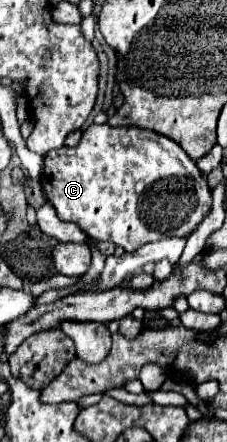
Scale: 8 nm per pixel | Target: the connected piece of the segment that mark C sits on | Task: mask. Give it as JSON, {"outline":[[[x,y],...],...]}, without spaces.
{"outline":[[[89,125],[83,131],[77,147],[63,145],[57,151],[45,155],[43,167],[43,191],[49,203],[55,207],[57,217],[79,225],[91,239],[113,241],[125,251],[137,251],[149,241],[163,237],[185,237],[195,231],[201,219],[211,209],[211,189],[205,175],[197,169],[195,161],[173,139],[139,129],[139,127],[111,127]]]}

